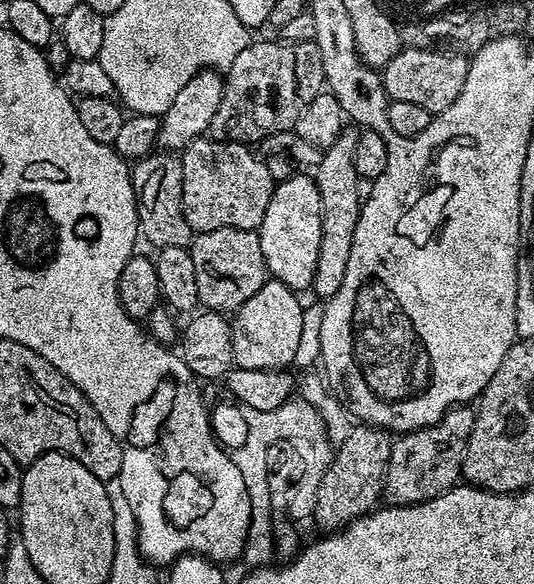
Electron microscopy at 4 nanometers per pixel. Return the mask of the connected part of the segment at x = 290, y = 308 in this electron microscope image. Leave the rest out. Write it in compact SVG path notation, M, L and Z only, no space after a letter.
M266 279L259 294L251 294L231 320L233 330L233 362L239 368L285 370L297 356L305 336L305 312L296 291L283 282Z

